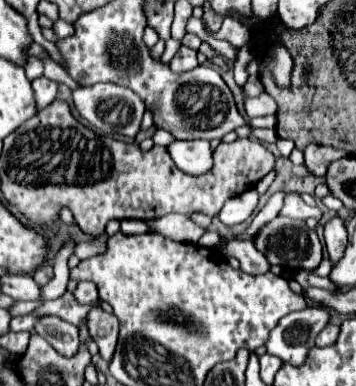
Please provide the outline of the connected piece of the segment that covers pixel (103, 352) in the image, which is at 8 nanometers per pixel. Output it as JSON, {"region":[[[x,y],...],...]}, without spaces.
{"region":[[[94,308],[88,314],[88,332],[100,348],[100,356],[110,362],[118,342],[118,318],[110,310]]]}

